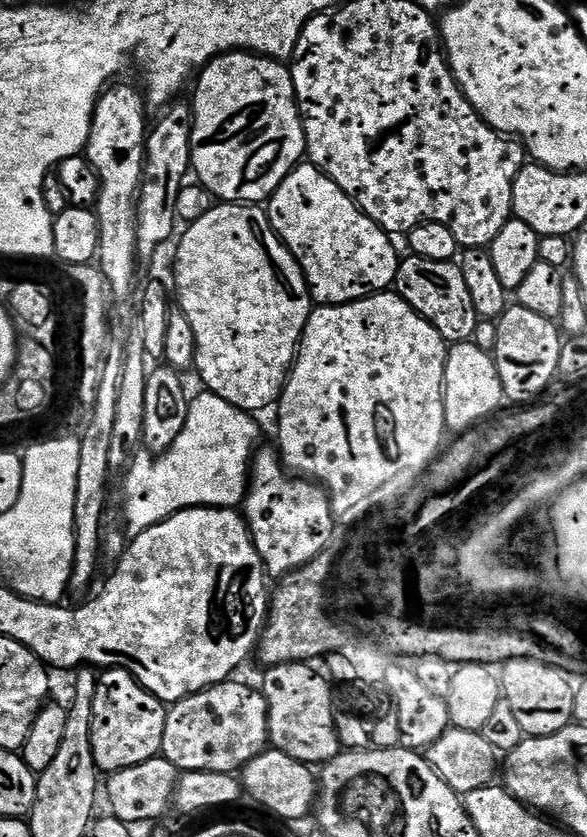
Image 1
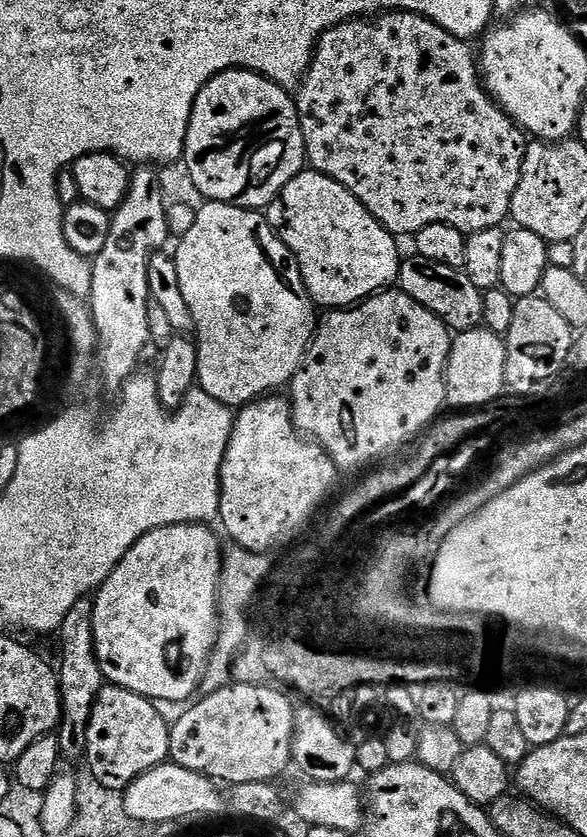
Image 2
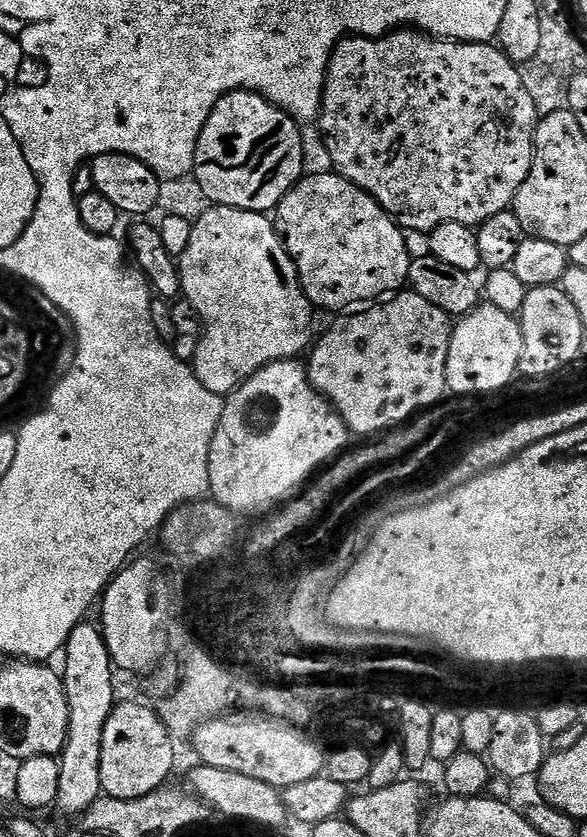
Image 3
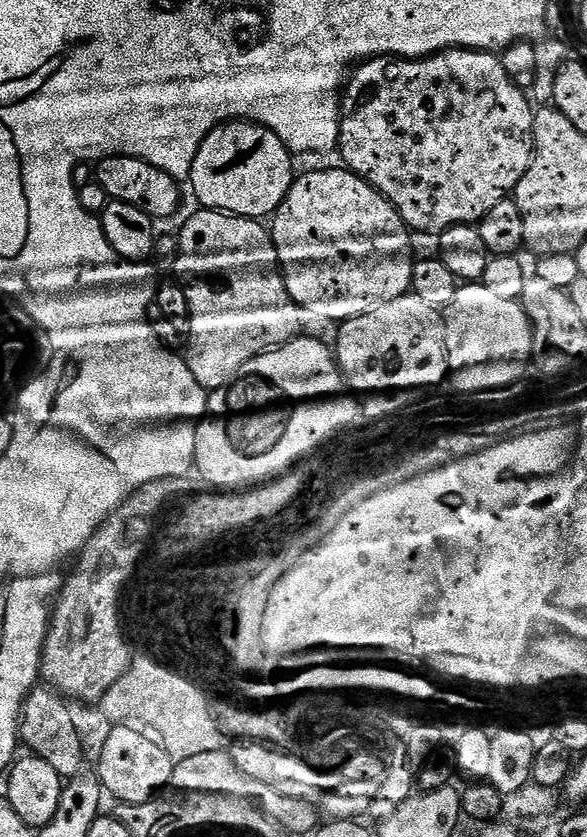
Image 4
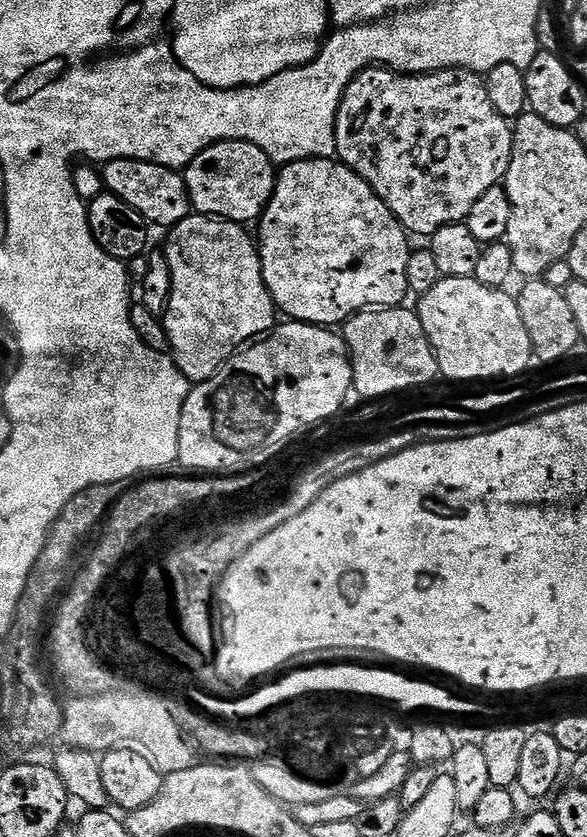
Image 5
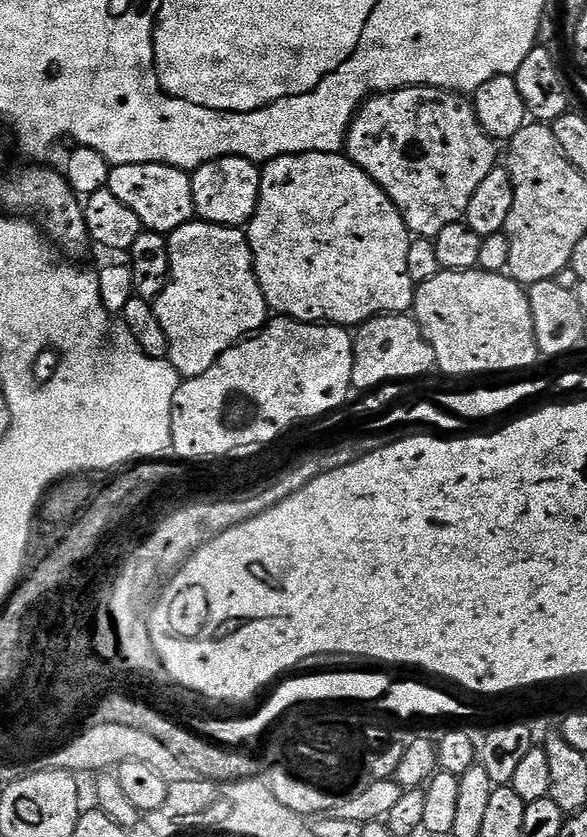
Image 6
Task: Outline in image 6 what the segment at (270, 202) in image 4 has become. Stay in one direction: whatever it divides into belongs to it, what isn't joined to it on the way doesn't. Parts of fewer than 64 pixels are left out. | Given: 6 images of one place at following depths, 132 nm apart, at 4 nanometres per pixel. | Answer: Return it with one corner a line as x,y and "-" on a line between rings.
223,156
195,169
191,177
196,216
206,224
221,224
227,228
247,225
258,206
260,174
257,161
237,156

